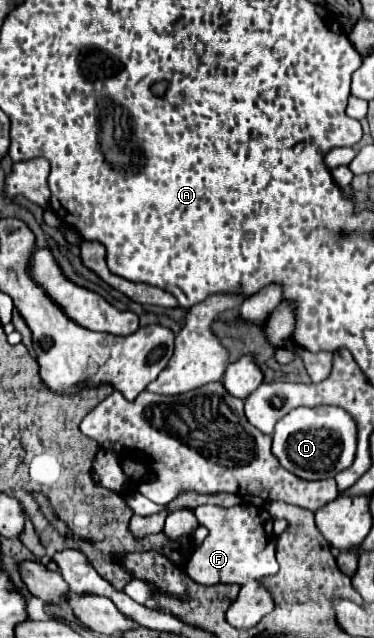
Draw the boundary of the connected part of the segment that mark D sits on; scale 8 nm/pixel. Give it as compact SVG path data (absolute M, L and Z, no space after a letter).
M316 406L294 408L278 424L272 436L272 454L280 466L304 480L334 478L354 462L356 454L356 422L344 408Z

